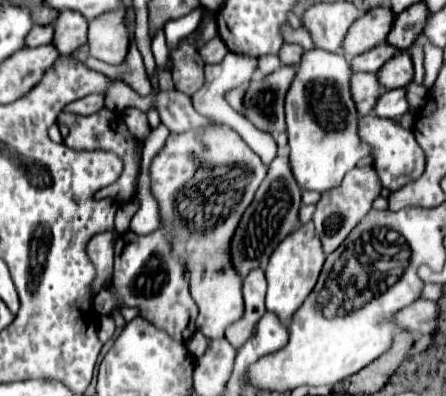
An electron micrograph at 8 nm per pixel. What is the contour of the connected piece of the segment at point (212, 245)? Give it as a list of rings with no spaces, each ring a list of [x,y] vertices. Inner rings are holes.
[[[224,124],[170,134],[166,146],[150,166],[152,192],[160,204],[162,220],[176,222],[178,236],[184,236],[184,228],[190,230],[186,252],[190,254],[190,292],[200,308],[196,326],[210,340],[224,338],[226,328],[244,314],[242,278],[228,260],[228,246],[266,170],[268,168],[246,142]]]

